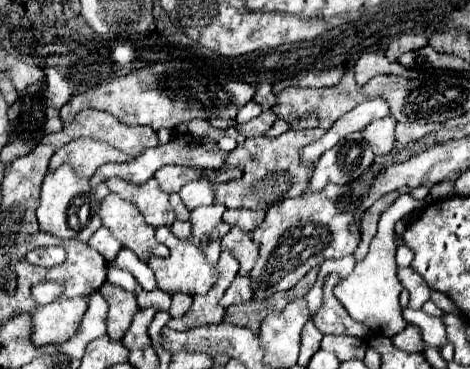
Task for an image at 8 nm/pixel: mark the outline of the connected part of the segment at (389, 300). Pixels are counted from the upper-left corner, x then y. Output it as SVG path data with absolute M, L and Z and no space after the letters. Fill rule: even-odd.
M403 194L399 200L395 200L379 218L379 228L377 228L377 234L375 238L371 240L371 246L369 246L369 252L367 256L355 264L355 270L343 278L333 294L335 298L343 304L343 308L349 312L349 316L357 322L363 322L367 324L373 332L381 334L381 336L387 336L387 338L393 338L395 334L399 334L401 330L405 330L405 322L403 322L403 316L401 316L401 306L399 306L399 294L403 290L401 282L397 280L397 264L395 264L395 224L405 218L407 214L411 214L413 210L421 208L423 202L415 200L411 194Z

